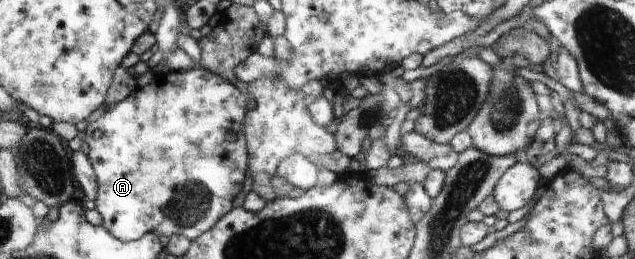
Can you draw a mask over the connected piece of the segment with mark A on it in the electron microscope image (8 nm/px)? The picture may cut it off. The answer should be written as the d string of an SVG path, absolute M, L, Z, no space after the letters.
M193 67L187 72L176 74L163 72L157 74L156 78L149 84L138 87L127 98L120 100L117 104L109 107L105 114L90 122L87 128L80 134L82 140L87 142L89 152L87 156L91 161L95 176L98 182L98 191L93 201L94 208L101 214L101 224L115 237L123 242L139 240L144 234L155 233L167 238L181 235L190 241L196 240L200 234L208 231L217 221L225 216L233 207L235 197L242 192L245 178L248 177L248 150L246 138L243 132L243 123L247 114L247 103L249 98L226 81L222 76L212 73L210 70L199 70Z

